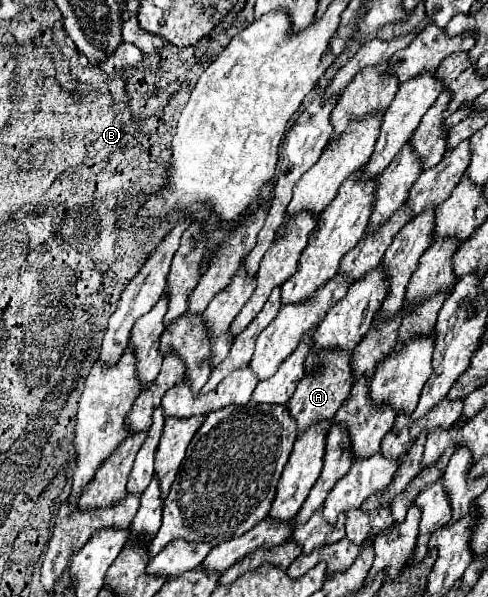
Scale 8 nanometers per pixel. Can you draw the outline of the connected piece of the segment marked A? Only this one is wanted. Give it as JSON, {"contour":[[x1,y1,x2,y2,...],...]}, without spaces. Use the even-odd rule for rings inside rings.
{"contour":[[335,351,335,353,325,353,325,355,321,357,321,369,319,369,319,373,315,373,315,377,305,377,305,379,299,381,295,395,291,397,291,401,289,401,289,405,287,405,291,417,297,421,297,433,307,431,307,429,315,427,315,425,321,423,321,421,331,423,331,419,335,417,337,409,339,409,339,407,343,405,343,401,347,399,347,393,351,391,351,385,353,385,349,361,351,361,351,357,349,357,347,353,343,353,343,351,341,351,341,353,339,353,339,351],[335,361,339,361,339,363,337,363,337,367,339,367,339,373,337,373,339,379,335,379]]}

